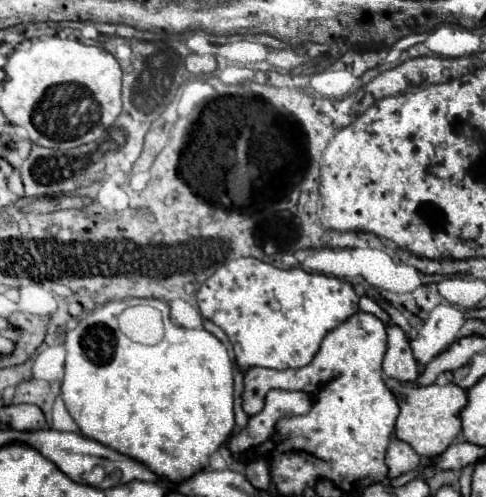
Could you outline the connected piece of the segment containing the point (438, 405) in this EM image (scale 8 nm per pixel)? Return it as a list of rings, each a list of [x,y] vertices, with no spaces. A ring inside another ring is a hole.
[[[387,378],[385,384],[397,396],[401,408],[395,426],[395,436],[409,442],[419,456],[425,458],[439,456],[461,432],[461,410],[467,404],[467,392],[457,384],[413,386],[409,382],[397,382],[391,378]]]

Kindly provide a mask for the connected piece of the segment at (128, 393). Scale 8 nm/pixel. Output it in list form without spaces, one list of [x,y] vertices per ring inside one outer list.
[[[157,298],[135,300],[133,304],[149,304],[163,312],[165,336],[155,346],[143,346],[129,340],[117,328],[117,316],[127,308],[131,300],[107,302],[95,308],[87,318],[67,332],[65,348],[65,378],[61,384],[61,398],[81,428],[81,434],[97,440],[125,456],[133,456],[143,464],[149,464],[153,472],[165,472],[173,480],[181,476],[193,476],[197,468],[209,464],[209,456],[227,440],[235,426],[233,418],[233,366],[227,348],[207,330],[187,330],[175,326],[169,318],[169,304]]]

